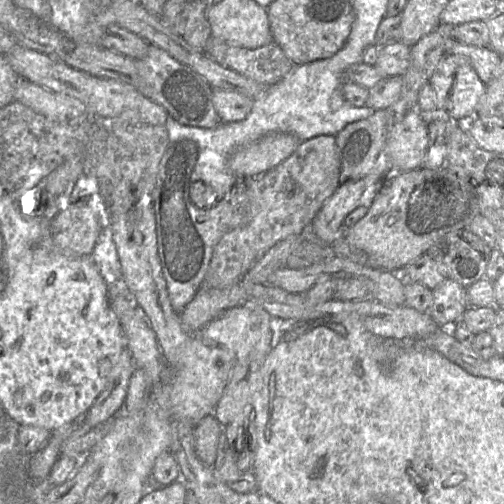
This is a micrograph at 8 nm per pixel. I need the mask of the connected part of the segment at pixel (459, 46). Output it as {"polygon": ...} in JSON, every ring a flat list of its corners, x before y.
{"polygon":[[450,40,450,54,467,57,484,84,488,84,495,76,502,57,490,47,478,47]]}

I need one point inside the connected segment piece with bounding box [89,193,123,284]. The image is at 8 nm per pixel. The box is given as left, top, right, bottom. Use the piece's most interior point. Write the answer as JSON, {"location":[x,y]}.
{"location":[104,255]}

